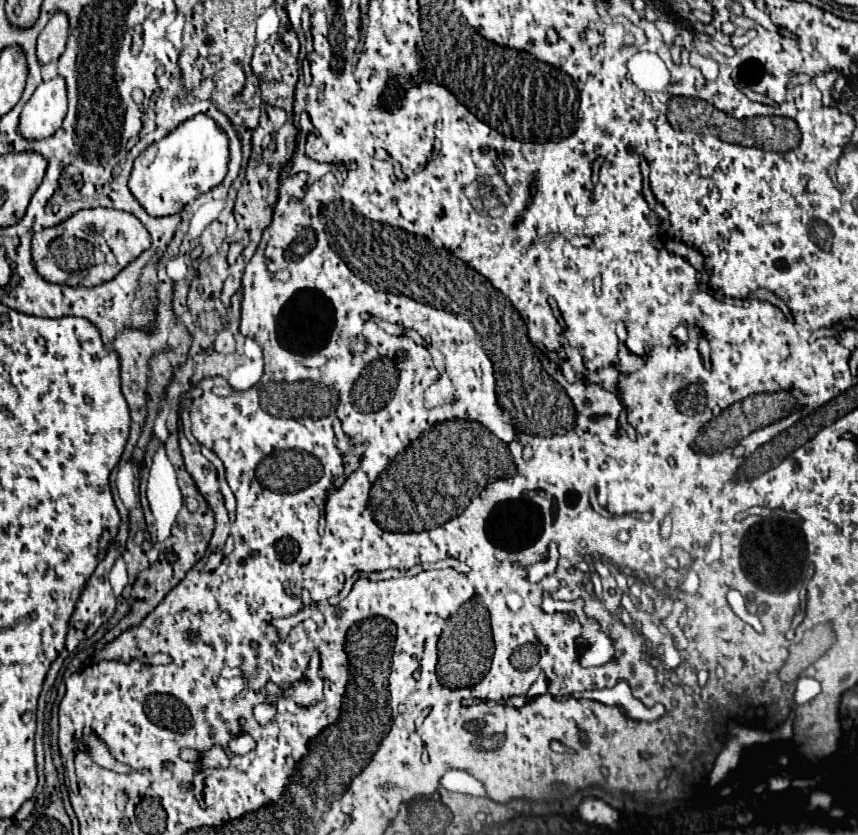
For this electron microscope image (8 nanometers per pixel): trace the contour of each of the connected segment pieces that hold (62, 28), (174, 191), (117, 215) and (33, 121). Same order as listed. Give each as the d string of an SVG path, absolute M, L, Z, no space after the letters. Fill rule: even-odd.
M56 13L38 37L36 47L38 63L48 65L52 61L58 61L64 53L66 37L68 37L68 17L64 17L64 13Z
M196 115L172 131L168 137L152 143L134 161L128 189L152 217L180 213L190 201L222 183L228 165L228 137L208 115Z
M82 209L66 221L42 229L32 237L32 261L42 279L56 285L96 287L150 247L150 235L130 213L116 209Z
M54 77L38 85L30 101L20 113L18 133L24 139L40 141L54 135L66 115L66 85L62 77Z

